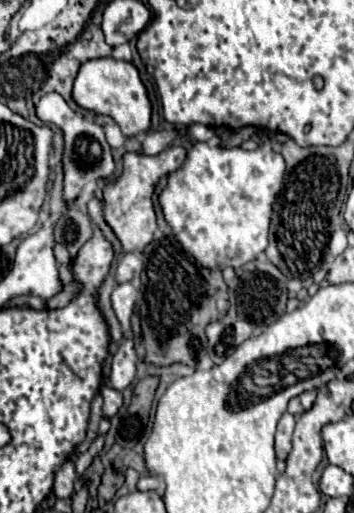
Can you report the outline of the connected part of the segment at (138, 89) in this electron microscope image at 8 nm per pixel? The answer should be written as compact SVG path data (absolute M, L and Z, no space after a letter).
M114 58L88 60L74 80L72 96L82 108L110 116L126 138L136 138L148 132L152 126L152 104L148 100L148 92L140 80L136 66L130 62L120 62Z

